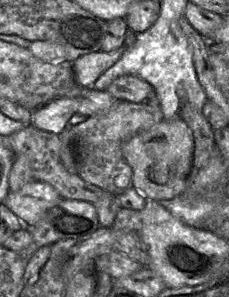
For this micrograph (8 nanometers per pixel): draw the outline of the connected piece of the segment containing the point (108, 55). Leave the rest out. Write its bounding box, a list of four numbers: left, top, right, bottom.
[73,47,124,88]

